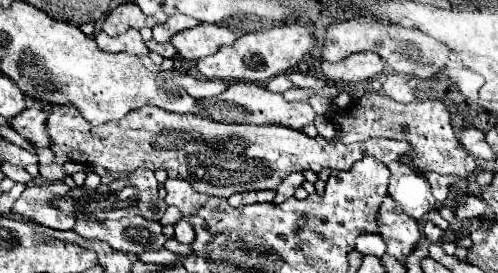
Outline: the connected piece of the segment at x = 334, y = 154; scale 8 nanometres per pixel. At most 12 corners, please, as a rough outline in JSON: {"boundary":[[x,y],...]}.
{"boundary":[[54,106],[56,162],[164,168],[228,198],[290,172],[390,164],[406,140],[308,138],[154,106]]}

